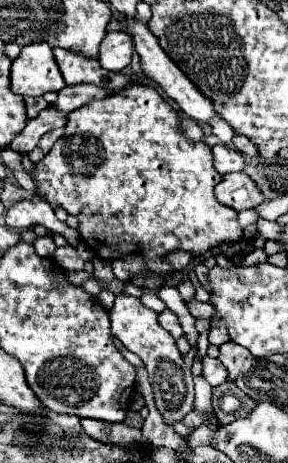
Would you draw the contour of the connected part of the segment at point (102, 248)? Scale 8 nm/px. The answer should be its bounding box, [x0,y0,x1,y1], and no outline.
[33,83,243,291]

